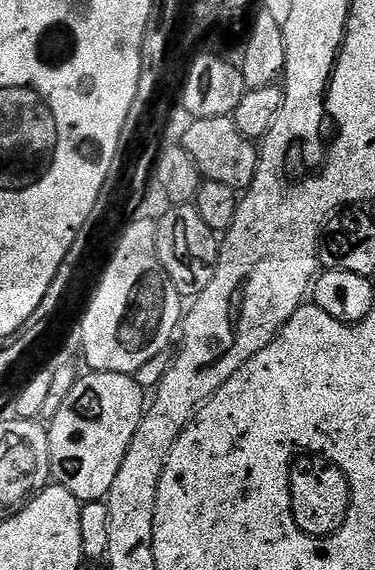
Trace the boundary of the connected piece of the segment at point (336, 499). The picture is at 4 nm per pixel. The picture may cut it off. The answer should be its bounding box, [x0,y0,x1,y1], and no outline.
[287,446,350,538]

